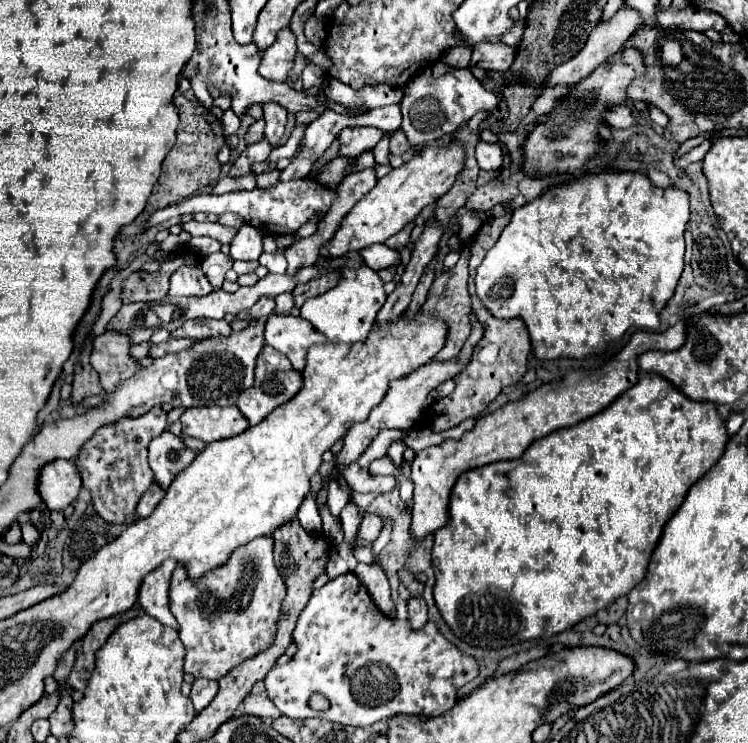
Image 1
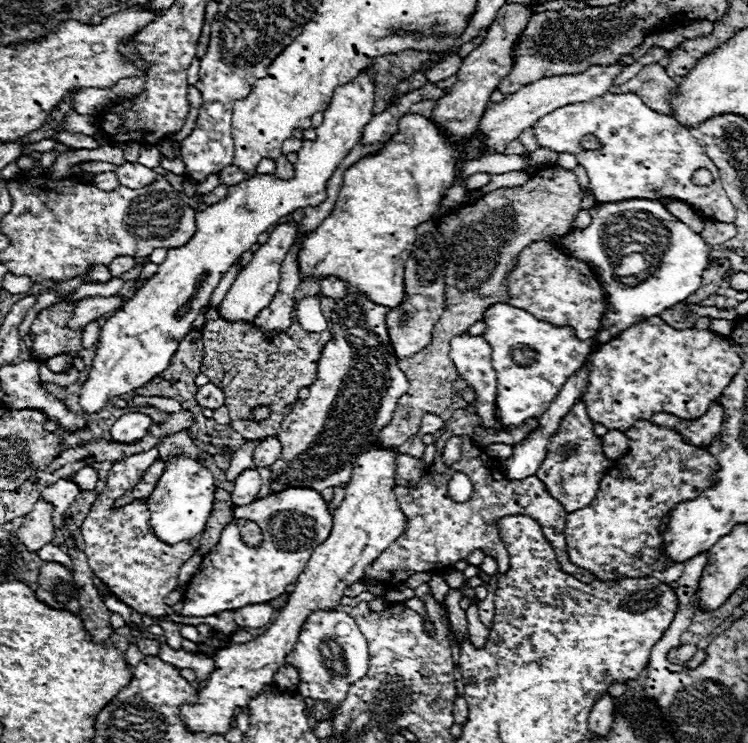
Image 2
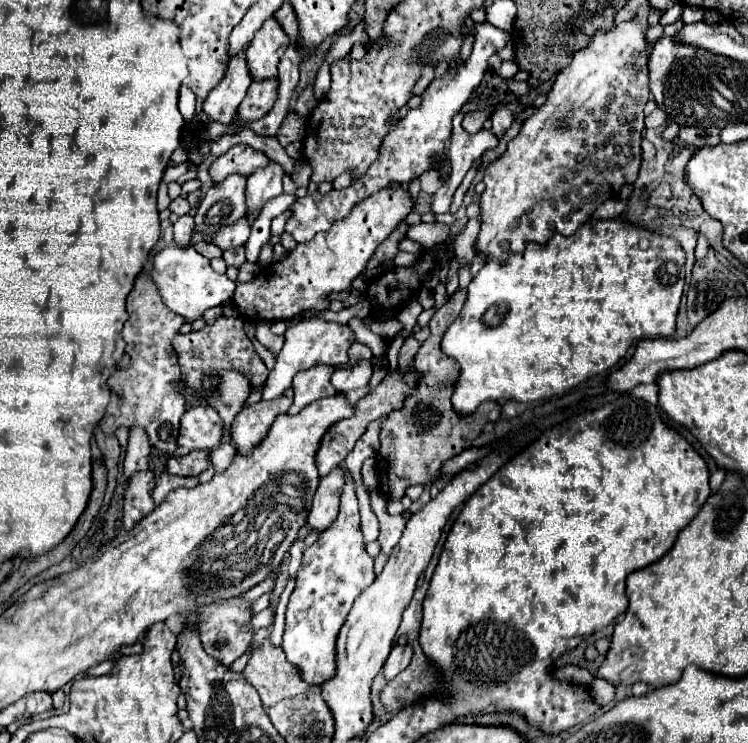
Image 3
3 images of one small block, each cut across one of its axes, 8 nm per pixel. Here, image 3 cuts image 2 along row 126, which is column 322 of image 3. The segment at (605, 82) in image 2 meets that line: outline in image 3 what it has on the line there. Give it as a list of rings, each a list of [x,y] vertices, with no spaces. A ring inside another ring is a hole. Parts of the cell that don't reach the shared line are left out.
[[[336,466],[328,476],[320,480],[320,486],[314,494],[312,510],[308,514],[308,524],[312,530],[326,530],[338,516],[340,492],[344,490],[344,468]]]

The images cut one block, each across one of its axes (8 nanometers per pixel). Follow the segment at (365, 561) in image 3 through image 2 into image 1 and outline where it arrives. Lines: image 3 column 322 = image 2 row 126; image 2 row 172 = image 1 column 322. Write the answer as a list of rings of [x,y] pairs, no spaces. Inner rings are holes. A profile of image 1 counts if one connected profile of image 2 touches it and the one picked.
[[[354,574],[338,576],[320,590],[312,592],[308,606],[296,624],[294,642],[298,646],[296,656],[284,666],[274,666],[264,680],[268,698],[284,716],[292,720],[324,718],[336,722],[336,716],[340,716],[340,724],[344,726],[372,726],[374,722],[396,714],[422,714],[426,718],[436,718],[452,710],[458,700],[458,690],[478,676],[476,658],[464,654],[448,642],[434,622],[428,620],[424,628],[414,630],[408,620],[388,618],[376,608],[368,590]],[[312,692],[324,694],[330,700],[330,710],[314,712],[308,706]]]

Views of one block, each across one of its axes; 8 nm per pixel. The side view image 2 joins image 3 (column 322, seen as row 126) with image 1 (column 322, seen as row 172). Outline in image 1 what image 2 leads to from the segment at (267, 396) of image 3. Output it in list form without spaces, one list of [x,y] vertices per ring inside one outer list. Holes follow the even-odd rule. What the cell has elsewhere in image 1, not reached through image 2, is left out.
[[[362,264],[360,268],[342,268],[340,274],[342,276],[334,288],[304,302],[304,306],[300,308],[300,316],[314,324],[314,328],[322,332],[332,344],[364,342],[374,326],[378,310],[386,300],[386,292],[382,288],[384,282],[366,264]]]

